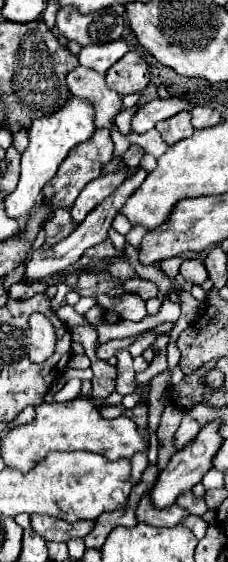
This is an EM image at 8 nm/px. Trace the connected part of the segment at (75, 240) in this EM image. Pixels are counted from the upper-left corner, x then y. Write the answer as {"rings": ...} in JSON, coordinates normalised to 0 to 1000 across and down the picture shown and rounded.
{"rings":[[[596,297],[588,308],[579,308],[579,315],[561,315],[561,322],[544,322],[544,329],[526,329],[526,333],[518,333],[474,354],[456,354],[421,372],[404,372],[404,379],[386,379],[386,386],[377,386],[289,425],[272,425],[263,432],[228,436],[228,440],[211,440],[211,443],[193,443],[193,440],[158,443],[158,447],[140,450],[140,461],[132,461],[123,472],[114,472],[114,493],[123,493],[123,496],[184,496],[184,493],[211,493],[211,489],[246,489],[246,486],[263,486],[263,482],[316,482],[325,468],[351,464],[351,457],[360,457],[360,450],[368,450],[377,443],[395,443],[395,440],[447,432],[456,425],[474,425],[474,407],[482,407],[482,400],[491,400],[491,390],[509,386],[518,372],[553,361],[553,354],[614,333],[614,326],[640,319],[640,311],[649,311],[640,301]]]}

